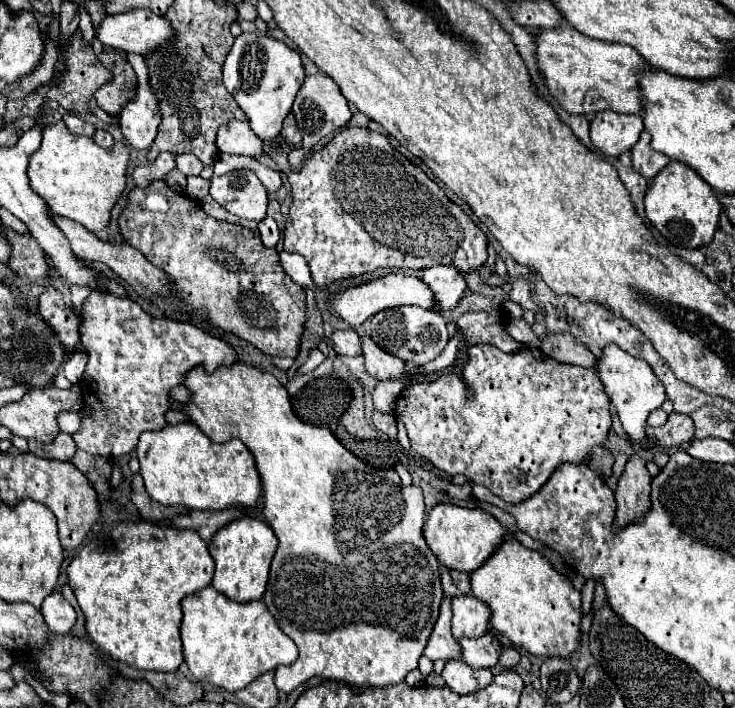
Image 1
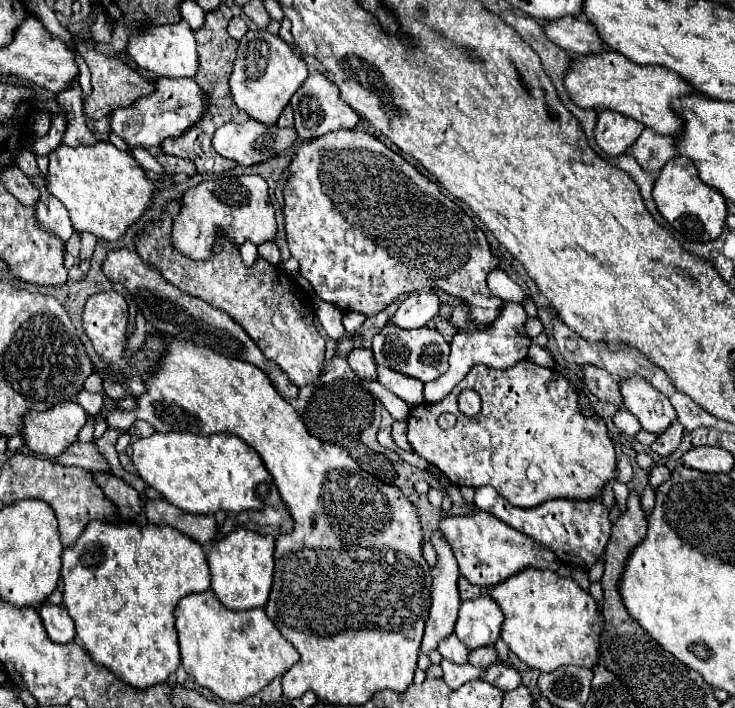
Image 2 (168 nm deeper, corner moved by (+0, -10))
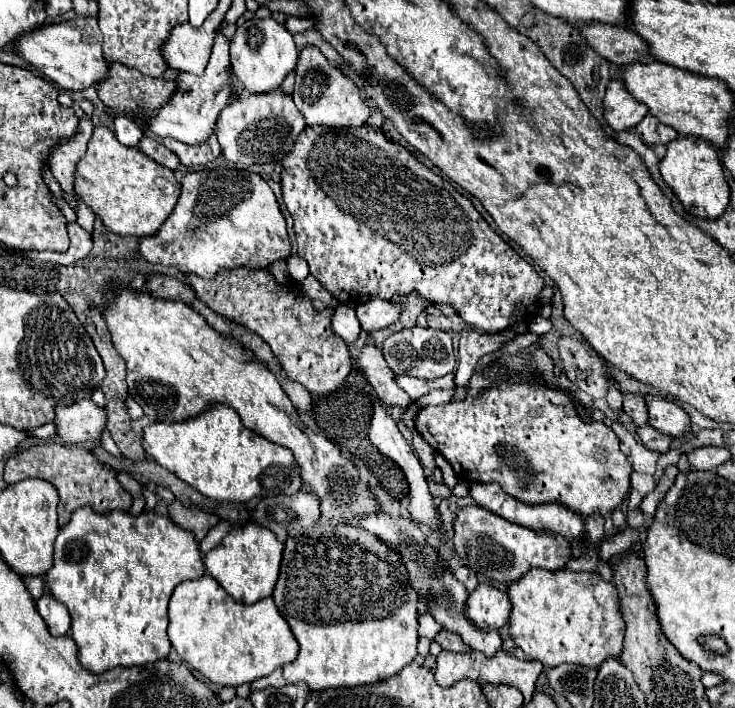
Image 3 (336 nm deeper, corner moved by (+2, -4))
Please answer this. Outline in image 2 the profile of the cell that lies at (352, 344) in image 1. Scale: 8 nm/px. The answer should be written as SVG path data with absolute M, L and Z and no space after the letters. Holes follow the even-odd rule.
M352 348L346 356L350 368L356 372L356 376L360 378L368 378L374 380L376 378L376 368L374 368L374 356L370 350L366 348Z

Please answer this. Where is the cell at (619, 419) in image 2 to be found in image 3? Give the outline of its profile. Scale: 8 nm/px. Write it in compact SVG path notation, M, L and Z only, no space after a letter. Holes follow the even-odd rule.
M610 384L610 386L608 386L606 400L608 400L608 404L610 404L610 408L612 408L612 410L616 410L616 412L620 412L620 410L622 410L622 392L618 390L618 386L616 386L616 384Z

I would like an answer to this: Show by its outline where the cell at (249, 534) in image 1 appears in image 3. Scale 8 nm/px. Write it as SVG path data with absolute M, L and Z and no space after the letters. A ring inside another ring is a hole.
M248 522L244 526L232 528L224 536L224 540L206 554L204 566L206 566L206 572L214 576L234 600L244 604L254 604L262 598L272 596L272 590L278 580L278 572L280 572L282 550L284 550L284 544L278 542L272 530L260 526L258 522Z

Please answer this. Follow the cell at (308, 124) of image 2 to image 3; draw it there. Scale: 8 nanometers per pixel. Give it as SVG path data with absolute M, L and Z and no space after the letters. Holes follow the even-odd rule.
M304 46L300 50L292 96L310 126L364 126L370 118L370 106L360 96L360 88L336 64L328 62L316 46Z

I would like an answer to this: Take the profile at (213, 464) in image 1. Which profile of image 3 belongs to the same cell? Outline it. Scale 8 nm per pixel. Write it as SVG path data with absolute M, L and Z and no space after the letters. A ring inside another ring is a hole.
M214 402L206 412L190 420L152 422L144 428L142 444L146 454L160 466L218 502L250 502L256 496L292 496L302 488L292 450L244 428L238 412L220 402Z

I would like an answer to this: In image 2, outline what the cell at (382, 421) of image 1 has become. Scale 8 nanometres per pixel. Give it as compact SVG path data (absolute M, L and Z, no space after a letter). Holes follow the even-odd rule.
M394 422L392 424L392 440L394 440L394 444L398 448L408 450L408 452L412 450L410 444L408 444L408 440L406 440L406 422Z

